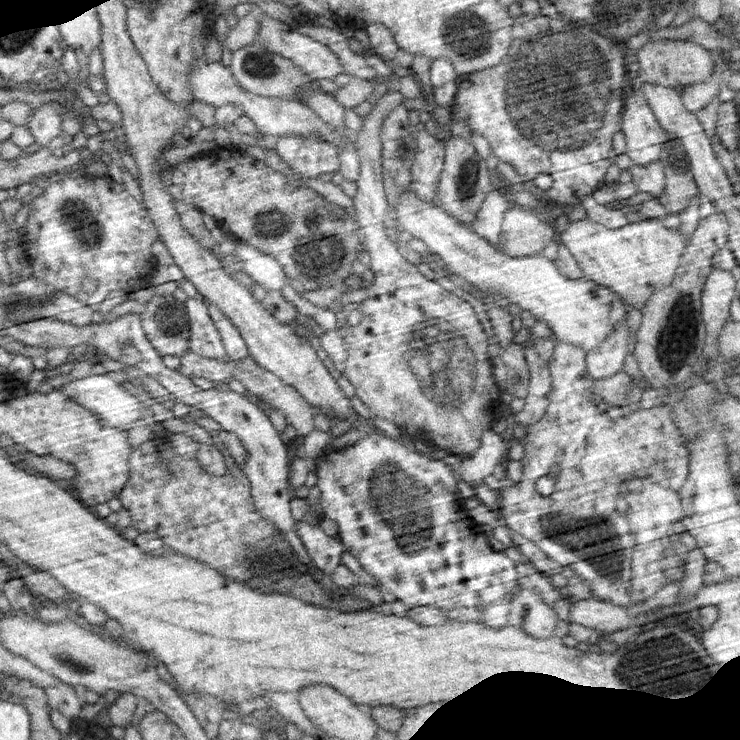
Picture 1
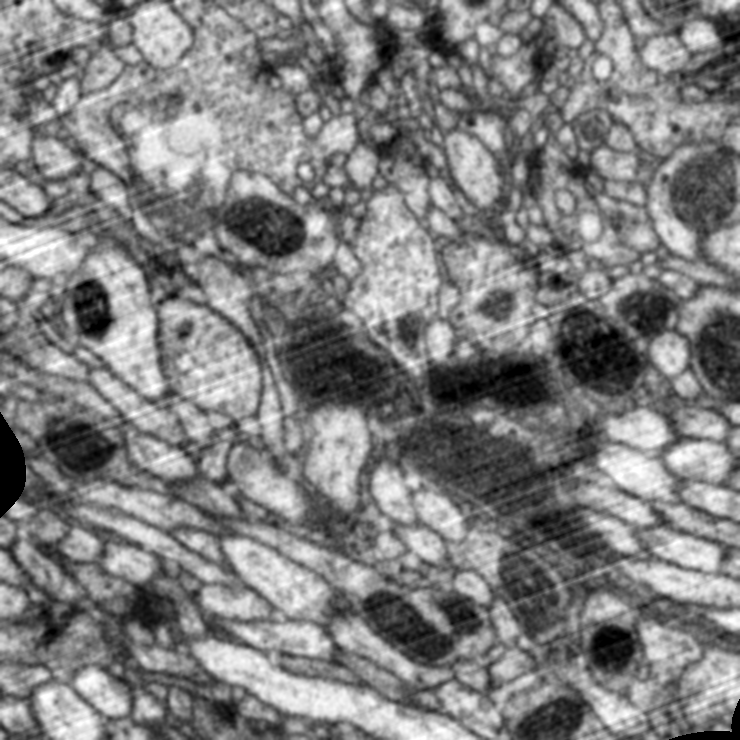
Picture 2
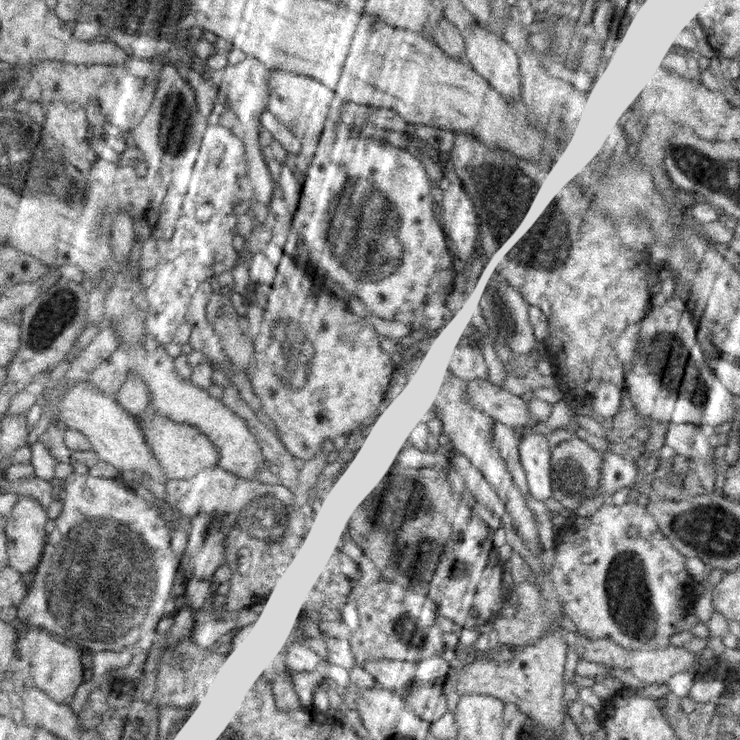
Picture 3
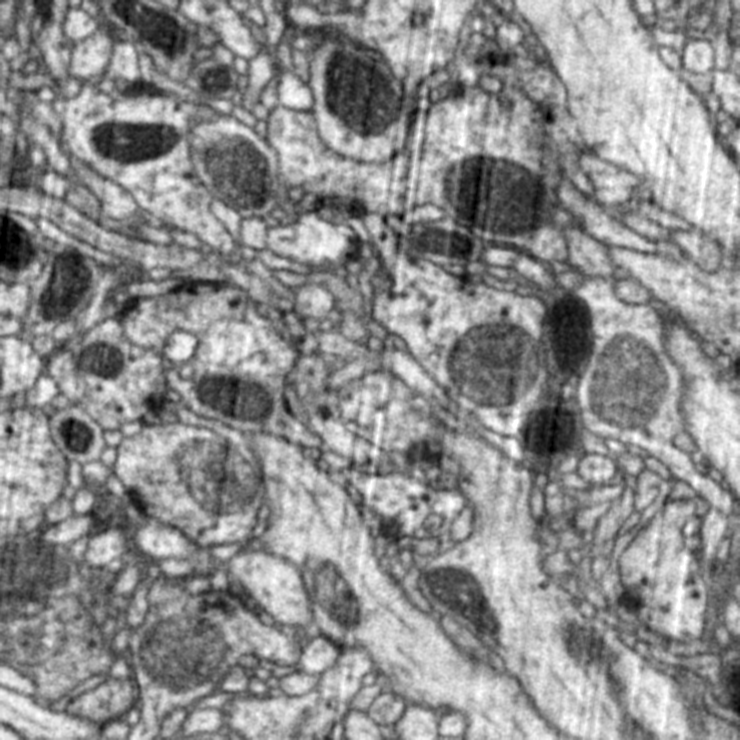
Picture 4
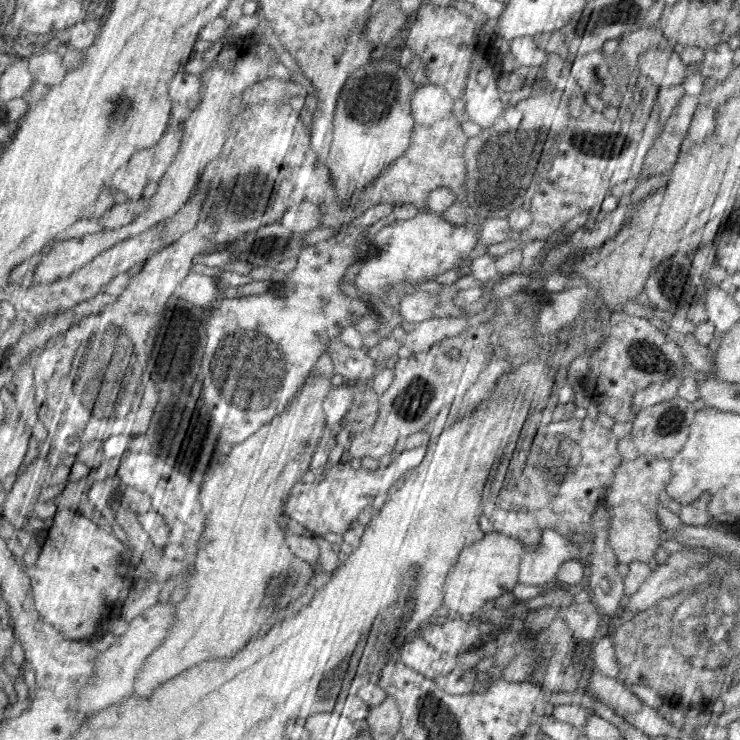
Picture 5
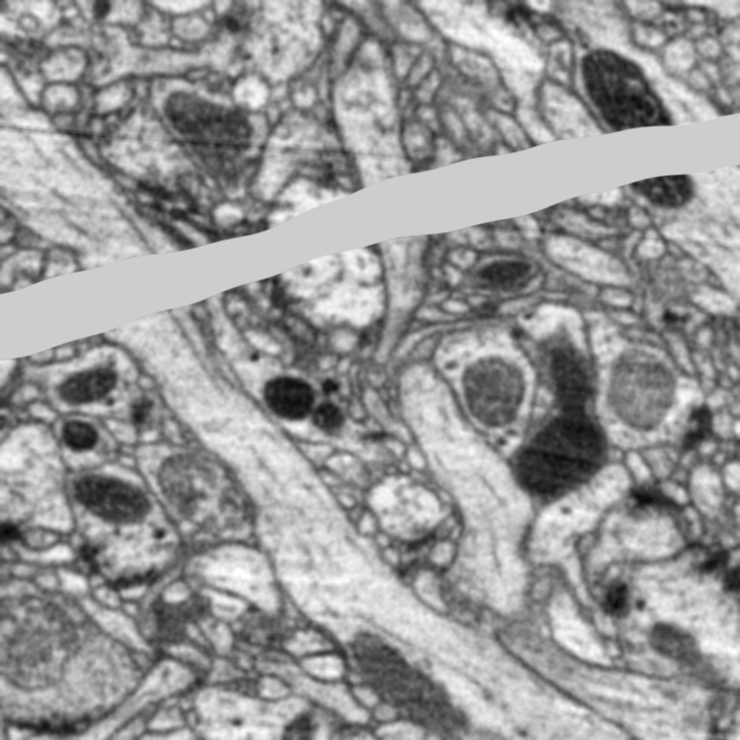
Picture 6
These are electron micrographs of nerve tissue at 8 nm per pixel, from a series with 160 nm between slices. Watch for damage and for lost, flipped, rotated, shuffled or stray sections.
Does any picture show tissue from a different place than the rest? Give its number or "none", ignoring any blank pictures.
2

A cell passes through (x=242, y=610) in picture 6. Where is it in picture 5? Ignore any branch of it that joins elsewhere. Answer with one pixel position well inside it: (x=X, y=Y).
(x=538, y=568)

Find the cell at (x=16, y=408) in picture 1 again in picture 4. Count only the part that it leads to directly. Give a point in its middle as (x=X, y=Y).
(x=360, y=111)

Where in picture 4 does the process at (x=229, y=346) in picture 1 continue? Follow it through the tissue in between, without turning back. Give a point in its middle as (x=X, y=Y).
(x=314, y=301)

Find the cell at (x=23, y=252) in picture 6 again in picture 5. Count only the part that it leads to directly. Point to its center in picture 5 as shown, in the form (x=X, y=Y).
(x=722, y=312)

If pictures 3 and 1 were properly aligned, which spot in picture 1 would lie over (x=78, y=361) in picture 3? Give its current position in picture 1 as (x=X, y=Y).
(x=639, y=297)

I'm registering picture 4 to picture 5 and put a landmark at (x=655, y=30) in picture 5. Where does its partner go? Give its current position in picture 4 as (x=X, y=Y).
(x=84, y=30)

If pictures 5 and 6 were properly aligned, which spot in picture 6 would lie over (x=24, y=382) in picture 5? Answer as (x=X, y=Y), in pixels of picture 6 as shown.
(x=721, y=406)

